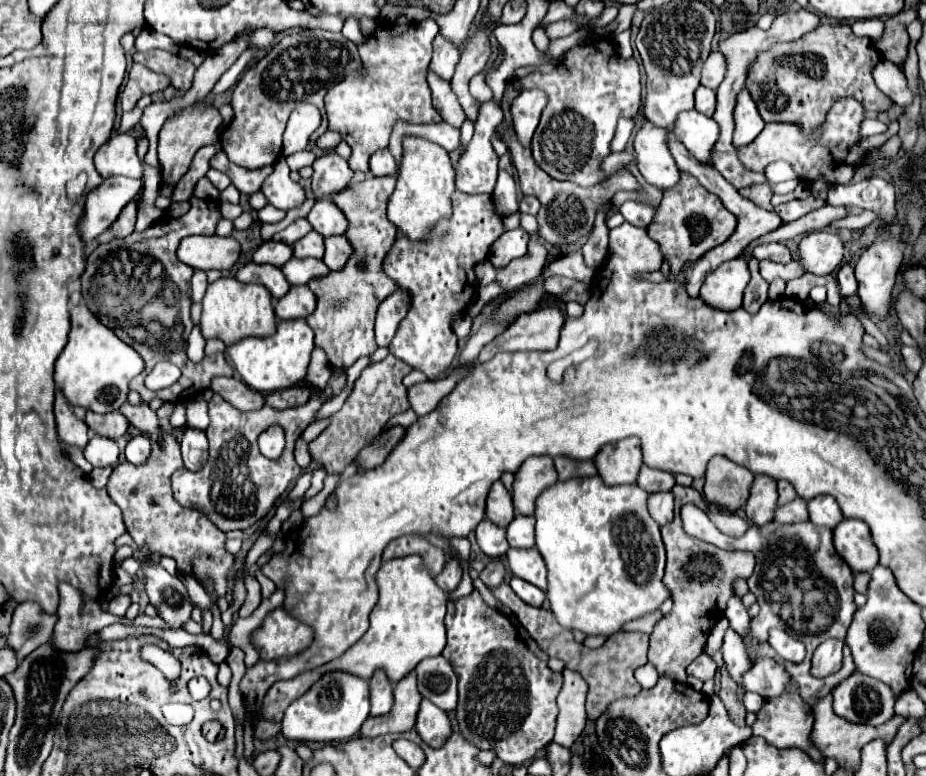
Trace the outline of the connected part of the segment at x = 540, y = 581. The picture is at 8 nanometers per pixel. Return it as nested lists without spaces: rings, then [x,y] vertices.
[[[510,548],[506,554],[506,564],[514,576],[546,590],[546,566],[536,548]]]

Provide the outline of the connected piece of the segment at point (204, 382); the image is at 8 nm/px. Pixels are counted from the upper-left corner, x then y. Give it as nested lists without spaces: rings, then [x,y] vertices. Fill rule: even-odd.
[[[190,198],[190,204],[192,204],[190,210],[180,218],[168,216],[168,220],[158,222],[156,226],[148,228],[146,232],[132,232],[126,238],[118,238],[118,240],[112,240],[108,244],[98,244],[92,250],[92,254],[86,258],[86,270],[82,274],[82,296],[84,296],[84,302],[90,308],[90,312],[104,326],[112,328],[114,334],[120,336],[128,346],[132,346],[146,362],[146,370],[140,372],[130,382],[130,390],[136,390],[142,396],[144,402],[148,402],[154,396],[158,396],[166,402],[176,402],[176,400],[188,396],[190,390],[196,396],[196,394],[210,388],[210,380],[214,376],[232,376],[234,374],[232,366],[226,362],[222,352],[216,352],[212,356],[204,356],[202,362],[198,362],[198,364],[194,364],[186,356],[186,340],[188,340],[188,334],[192,330],[190,278],[194,274],[194,268],[182,264],[176,258],[176,250],[178,250],[178,244],[184,236],[214,234],[216,222],[220,220],[220,210],[218,210],[216,200]],[[146,298],[150,298],[150,302],[162,300],[162,306],[166,306],[166,308],[174,306],[176,308],[176,326],[172,330],[164,328],[160,332],[142,332],[144,318],[140,316],[140,308],[142,308]],[[130,324],[140,326],[140,330],[130,332],[128,330]],[[162,360],[176,364],[182,370],[182,376],[170,388],[152,392],[144,386],[144,378]]]

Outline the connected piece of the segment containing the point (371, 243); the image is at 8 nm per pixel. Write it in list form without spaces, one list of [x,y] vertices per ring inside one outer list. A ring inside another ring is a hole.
[[[396,174],[382,176],[382,178],[366,178],[366,180],[358,182],[358,184],[348,184],[344,190],[340,190],[340,194],[332,194],[332,202],[348,218],[346,238],[352,244],[352,258],[348,258],[348,262],[344,264],[342,270],[330,272],[324,278],[314,278],[312,282],[308,282],[308,288],[318,298],[318,306],[316,306],[314,314],[310,314],[306,318],[308,326],[316,334],[316,346],[320,346],[326,352],[326,358],[328,358],[328,364],[332,366],[332,370],[344,372],[360,356],[372,356],[376,352],[376,348],[378,348],[376,340],[374,340],[376,310],[378,310],[380,302],[384,298],[388,298],[398,288],[396,282],[392,278],[388,278],[388,274],[382,268],[384,266],[384,258],[388,256],[388,250],[392,250],[392,242],[396,240],[396,234],[398,234],[396,228],[394,228],[394,224],[390,224],[390,220],[386,216],[386,204],[390,200],[394,184],[396,184]]]

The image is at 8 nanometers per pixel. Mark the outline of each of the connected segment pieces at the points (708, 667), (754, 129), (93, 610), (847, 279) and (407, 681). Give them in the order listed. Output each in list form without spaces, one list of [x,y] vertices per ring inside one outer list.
[[[700,654],[700,658],[696,658],[696,660],[688,666],[688,676],[700,678],[700,680],[714,678],[714,672],[716,672],[716,662],[714,662],[710,656],[706,656],[706,654]]]
[[[742,90],[738,94],[734,120],[736,120],[736,130],[734,130],[734,146],[736,148],[750,144],[764,130],[764,120],[760,118],[756,104],[752,102],[752,96],[748,94],[748,90]]]
[[[60,582],[60,606],[58,606],[58,622],[52,634],[52,644],[64,652],[76,652],[84,648],[86,638],[114,624],[114,614],[104,612],[100,602],[80,594],[68,582]]]
[[[844,264],[844,266],[838,270],[836,278],[838,278],[840,294],[842,294],[844,298],[850,298],[850,296],[856,294],[858,282],[856,282],[856,278],[854,278],[854,266],[852,266],[852,264]]]
[[[410,672],[394,686],[394,708],[376,718],[368,718],[360,728],[362,738],[376,738],[394,732],[408,732],[416,724],[416,714],[420,706],[420,692],[416,688],[416,674]]]

